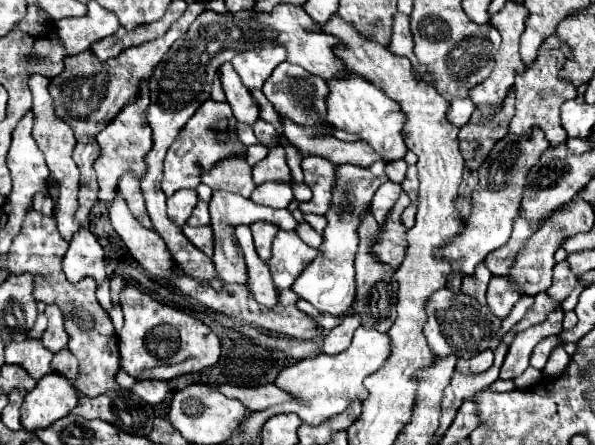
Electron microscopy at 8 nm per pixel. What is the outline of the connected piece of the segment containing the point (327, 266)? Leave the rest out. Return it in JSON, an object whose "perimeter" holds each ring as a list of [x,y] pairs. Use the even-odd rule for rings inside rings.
{"perimeter":[[[376,162],[370,168],[360,168],[352,164],[340,164],[338,180],[334,186],[332,208],[326,214],[328,226],[322,234],[324,242],[320,244],[320,254],[306,266],[306,270],[290,286],[300,298],[310,302],[316,310],[330,316],[344,316],[354,302],[356,282],[354,282],[354,256],[358,252],[358,234],[356,228],[360,220],[356,218],[364,206],[372,202],[374,192],[388,180],[384,172],[384,162]]]}

